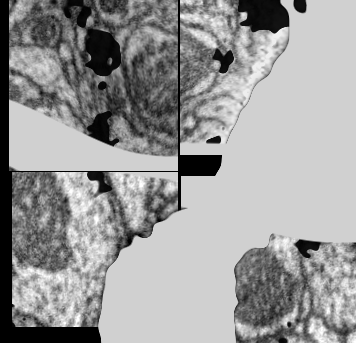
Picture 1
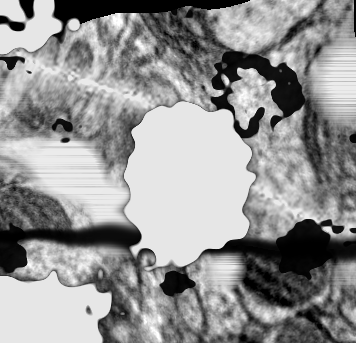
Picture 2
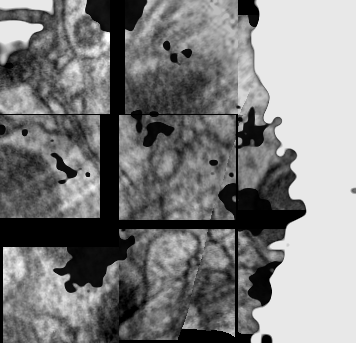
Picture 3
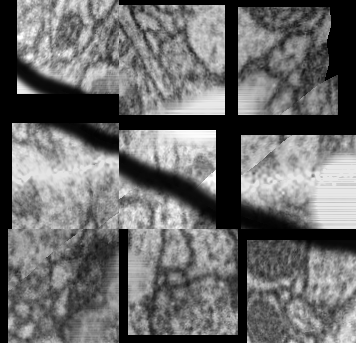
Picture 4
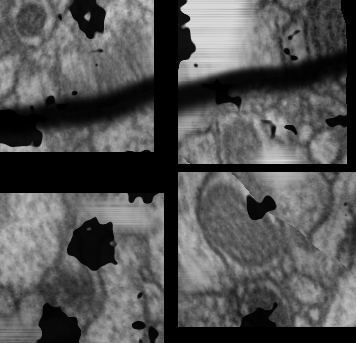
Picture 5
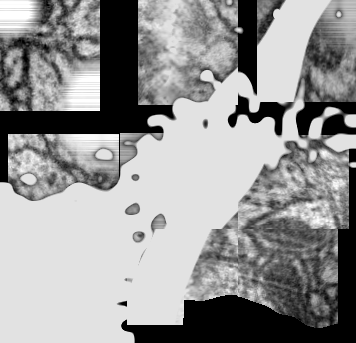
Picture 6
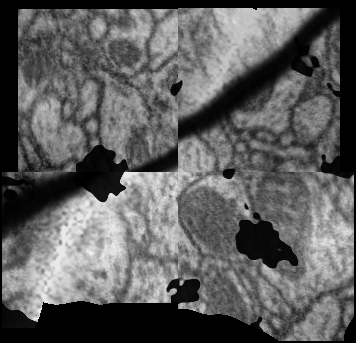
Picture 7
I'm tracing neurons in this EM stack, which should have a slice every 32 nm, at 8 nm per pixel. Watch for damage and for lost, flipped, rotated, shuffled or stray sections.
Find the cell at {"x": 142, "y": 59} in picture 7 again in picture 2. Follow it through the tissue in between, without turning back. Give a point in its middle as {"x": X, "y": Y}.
{"x": 81, "y": 50}

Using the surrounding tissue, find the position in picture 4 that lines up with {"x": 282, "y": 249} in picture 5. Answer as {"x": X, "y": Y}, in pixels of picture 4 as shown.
{"x": 297, "y": 267}

